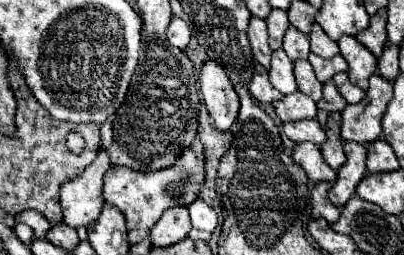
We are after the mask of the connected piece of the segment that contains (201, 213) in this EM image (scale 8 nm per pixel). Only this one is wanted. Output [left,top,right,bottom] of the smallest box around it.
[188,199,218,231]

